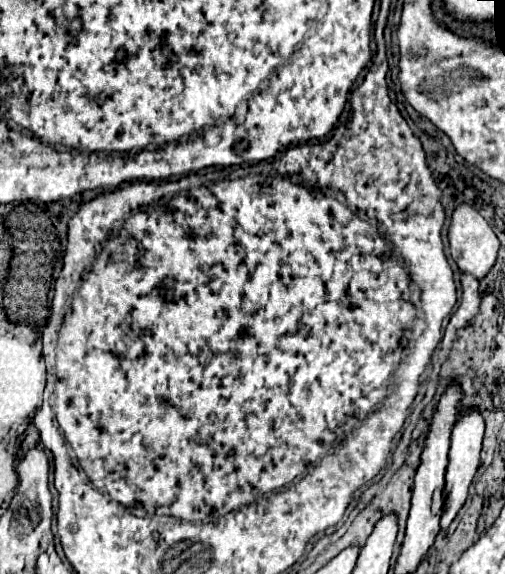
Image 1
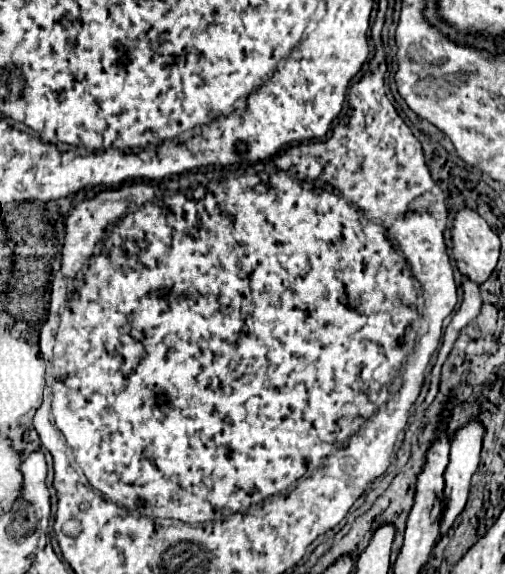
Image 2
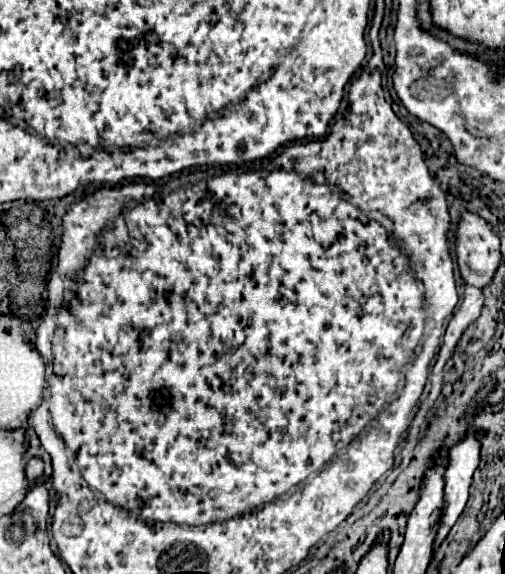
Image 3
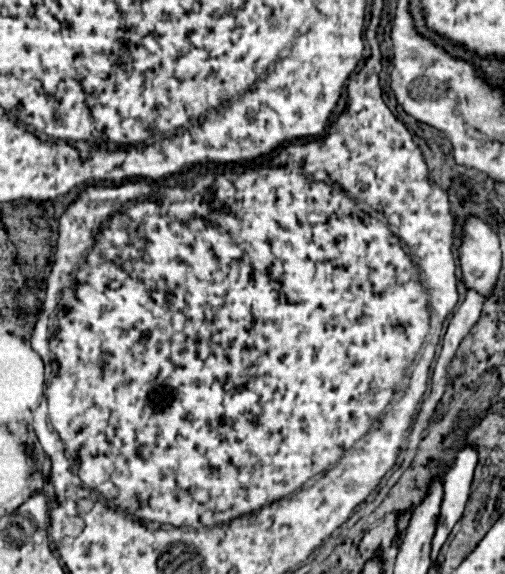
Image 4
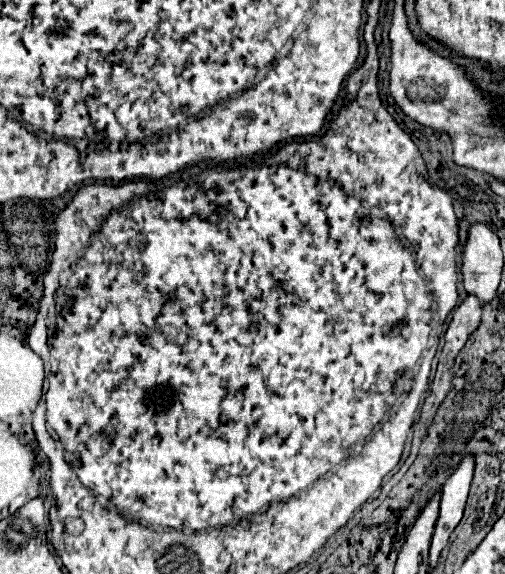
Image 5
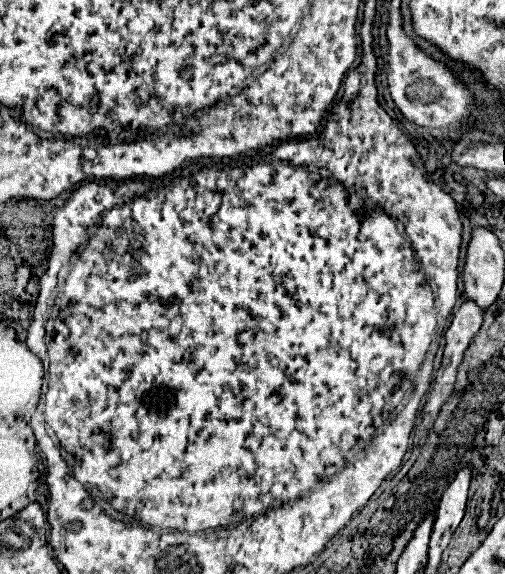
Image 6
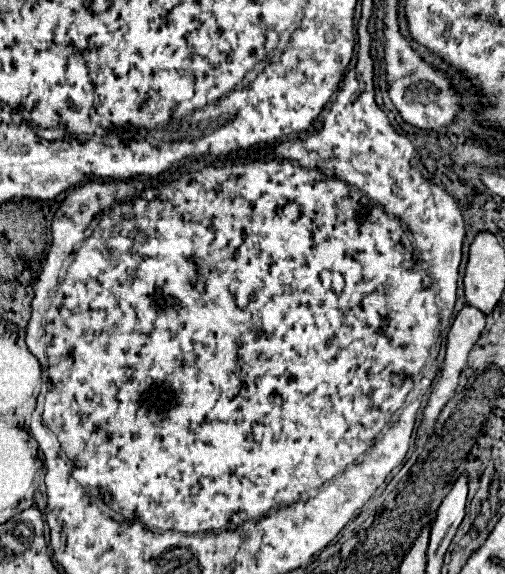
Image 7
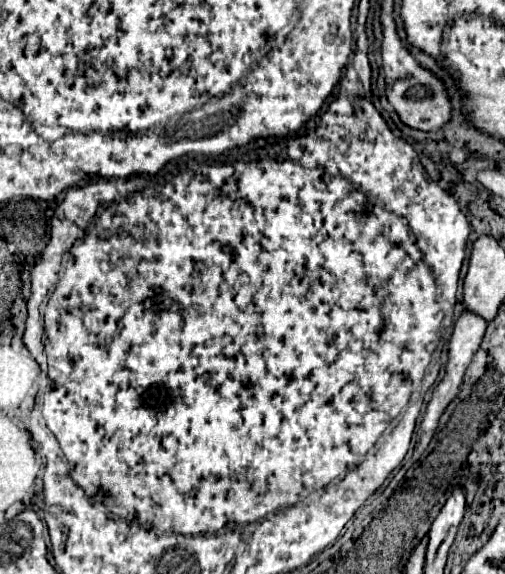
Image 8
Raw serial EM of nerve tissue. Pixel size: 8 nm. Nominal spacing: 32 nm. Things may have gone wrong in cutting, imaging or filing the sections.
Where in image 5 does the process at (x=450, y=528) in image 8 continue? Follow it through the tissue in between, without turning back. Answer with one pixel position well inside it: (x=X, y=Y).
(x=456, y=489)

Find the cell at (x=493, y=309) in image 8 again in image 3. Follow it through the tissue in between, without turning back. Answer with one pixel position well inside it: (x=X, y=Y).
(x=478, y=247)

